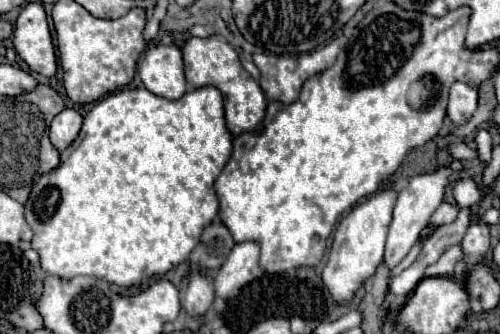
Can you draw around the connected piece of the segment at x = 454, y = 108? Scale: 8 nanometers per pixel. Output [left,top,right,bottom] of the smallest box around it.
[447,82,479,126]

